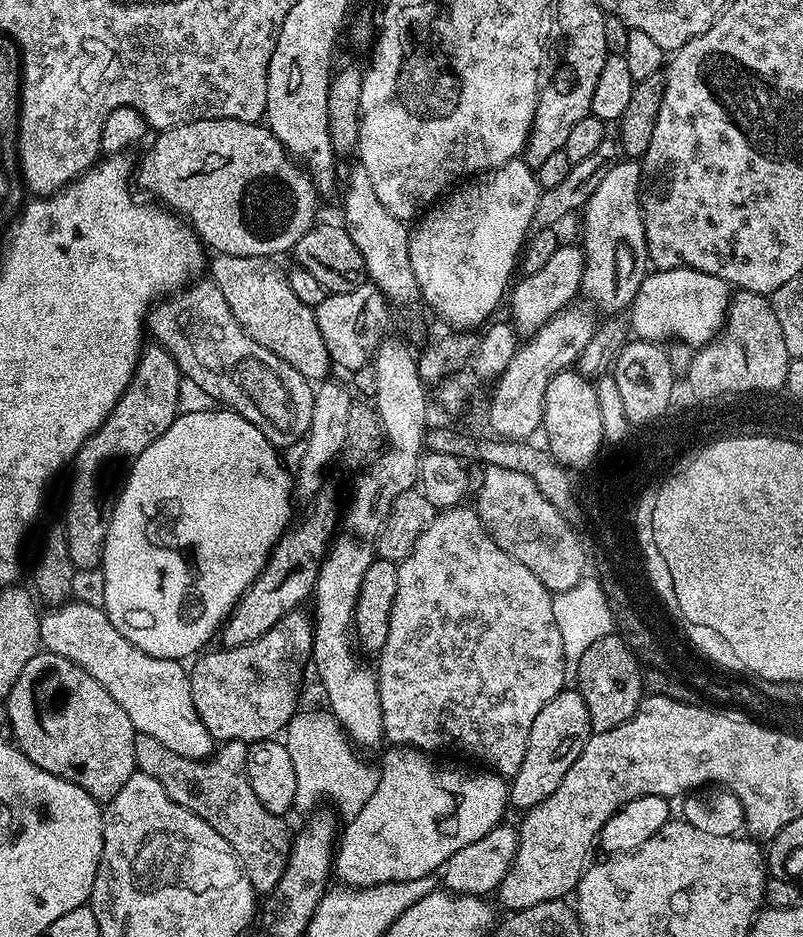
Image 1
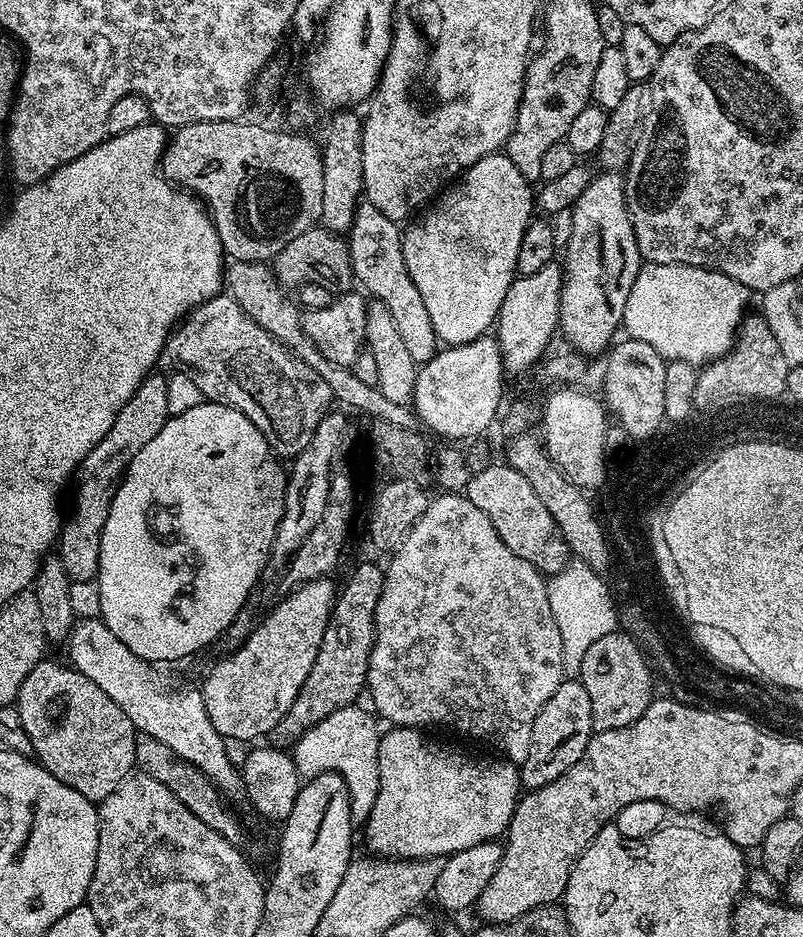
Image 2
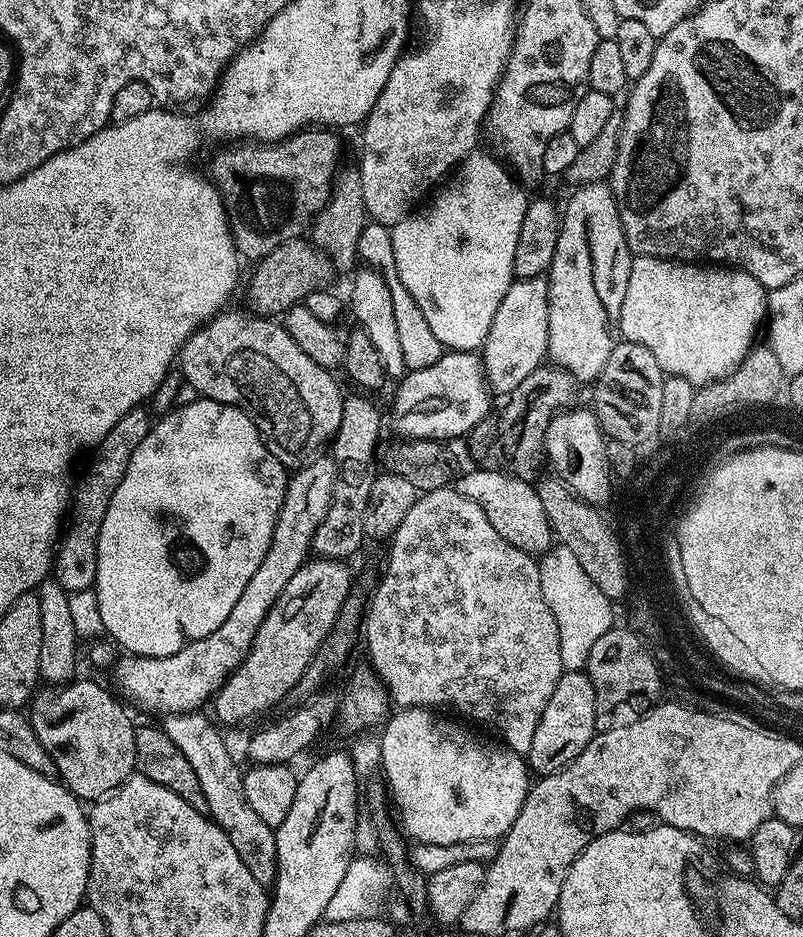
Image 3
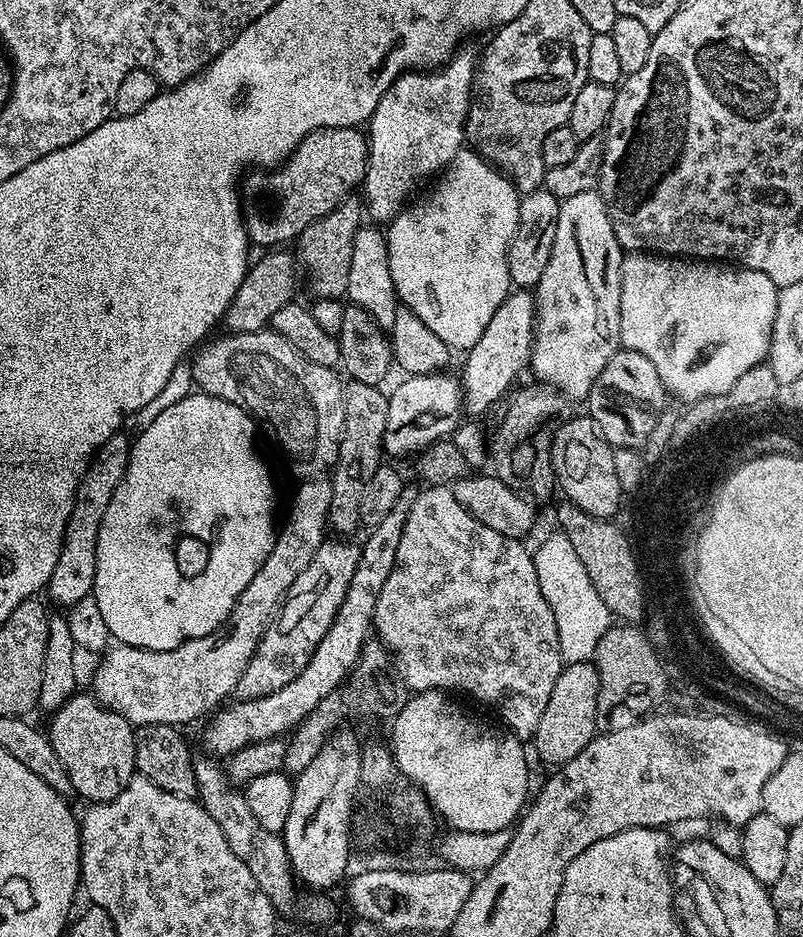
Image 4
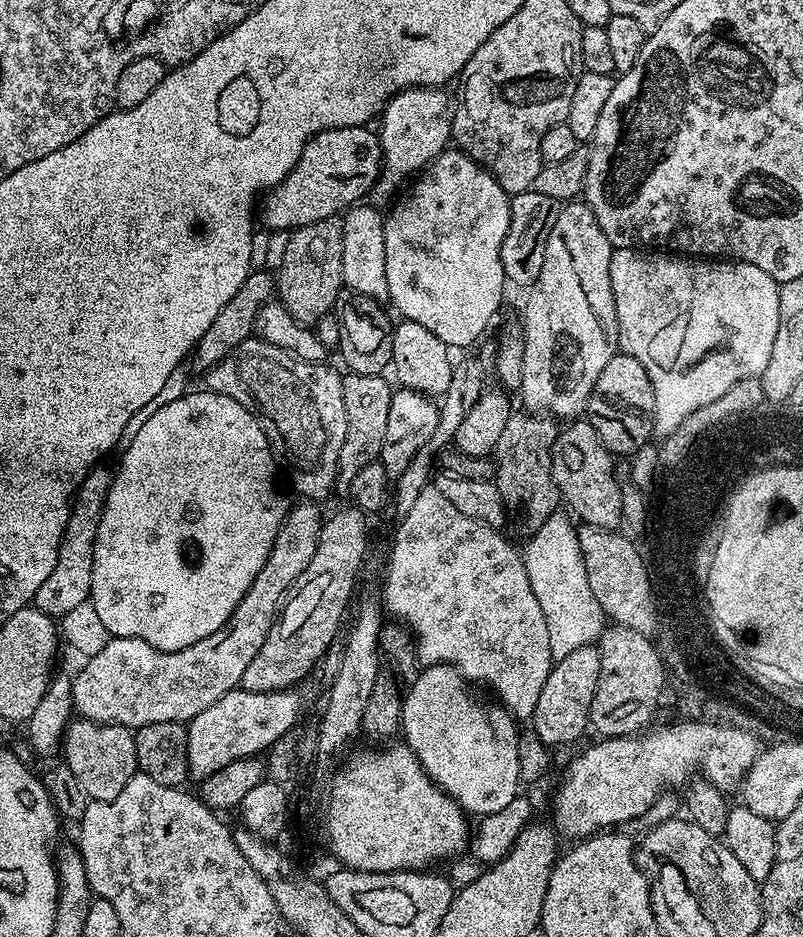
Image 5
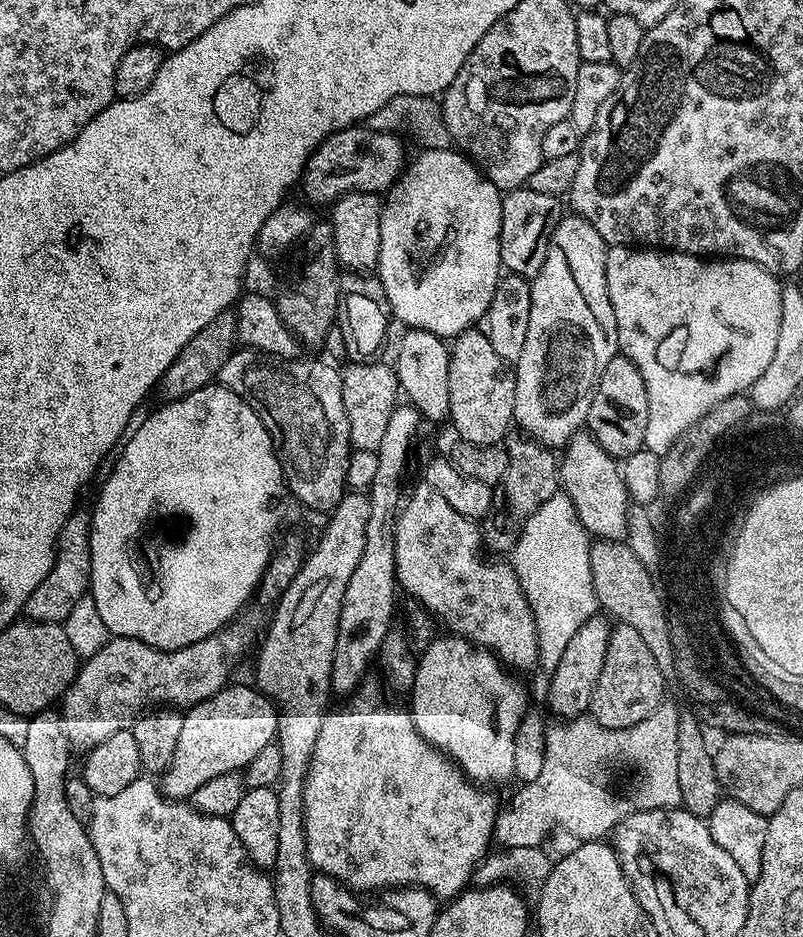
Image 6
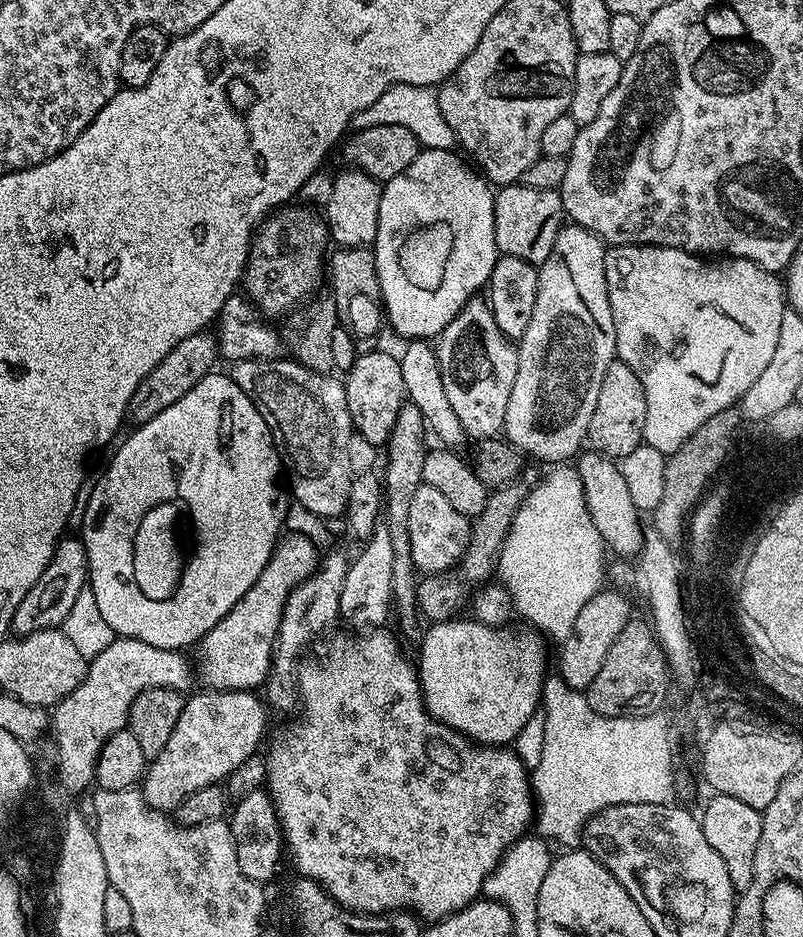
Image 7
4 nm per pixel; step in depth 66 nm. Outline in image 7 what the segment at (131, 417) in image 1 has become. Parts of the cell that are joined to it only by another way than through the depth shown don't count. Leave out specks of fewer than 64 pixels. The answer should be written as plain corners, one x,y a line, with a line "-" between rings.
64,538
57,543
54,554
50,558
50,566
42,570
42,578
30,586
26,598
18,602
18,610
14,610
11,631
16,636
29,636
47,628
60,628
66,614
70,614
78,594
88,584
88,559
84,542
79,538

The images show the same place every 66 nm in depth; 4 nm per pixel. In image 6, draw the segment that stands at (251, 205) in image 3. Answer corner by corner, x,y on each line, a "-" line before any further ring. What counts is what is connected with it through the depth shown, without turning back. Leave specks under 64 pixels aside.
353,126
330,134
313,150
312,157
308,159
308,165
304,167
302,189
304,188
305,198
313,200
316,204
328,206
340,196
351,192
387,193
388,189
400,179
400,174
406,167
404,144
398,137
400,136
395,131
379,132
371,126

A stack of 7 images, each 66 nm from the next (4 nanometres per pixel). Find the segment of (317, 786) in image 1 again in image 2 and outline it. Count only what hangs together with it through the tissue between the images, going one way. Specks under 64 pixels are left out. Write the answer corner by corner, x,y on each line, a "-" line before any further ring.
360,704
348,705
328,714
322,722
311,727
296,743
292,757
301,777
311,778
318,774
336,772
347,784
351,798
351,818
362,826
368,820
370,810
380,789
381,770
378,766
378,747
393,727
388,718
377,716

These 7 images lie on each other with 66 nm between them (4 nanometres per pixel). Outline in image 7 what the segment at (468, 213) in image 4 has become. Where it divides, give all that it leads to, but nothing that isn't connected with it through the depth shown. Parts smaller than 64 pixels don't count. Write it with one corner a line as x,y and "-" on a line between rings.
424,148
416,155
414,162
406,166
402,174
383,181
380,189
380,205
378,206
378,234
374,251
378,266
378,282
384,299
384,315
387,327
392,327
405,341
428,340
439,337
441,330
453,320
461,310
468,305
468,301
477,295
489,283
491,271
494,270
498,253
494,242
494,188
491,183
463,155
455,156
455,151
446,149

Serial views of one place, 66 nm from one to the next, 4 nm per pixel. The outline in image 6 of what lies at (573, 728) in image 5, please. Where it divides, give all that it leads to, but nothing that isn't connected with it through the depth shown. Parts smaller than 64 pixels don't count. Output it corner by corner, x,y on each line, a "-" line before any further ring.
597,614
583,621
572,637
563,641
558,666
550,674
548,704
560,718
576,718
589,711
594,686
598,686
598,674
602,674
602,662
606,662
606,646
610,642
613,625
607,624
603,615

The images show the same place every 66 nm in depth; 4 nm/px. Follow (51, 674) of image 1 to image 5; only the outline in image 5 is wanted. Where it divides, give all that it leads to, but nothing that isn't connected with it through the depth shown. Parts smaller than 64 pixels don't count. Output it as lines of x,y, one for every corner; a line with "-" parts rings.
76,718
64,730
62,762
78,778
89,800
113,800
122,794
130,778
136,775
136,738
133,729
120,724
99,724

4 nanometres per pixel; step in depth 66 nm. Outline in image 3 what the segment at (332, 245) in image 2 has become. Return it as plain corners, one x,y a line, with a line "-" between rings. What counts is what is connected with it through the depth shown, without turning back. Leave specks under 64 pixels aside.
297,238
274,246
270,254
255,261
252,277
248,280
248,304
253,313
265,318
276,318
320,288
331,289
332,279
338,276
332,262
311,239

